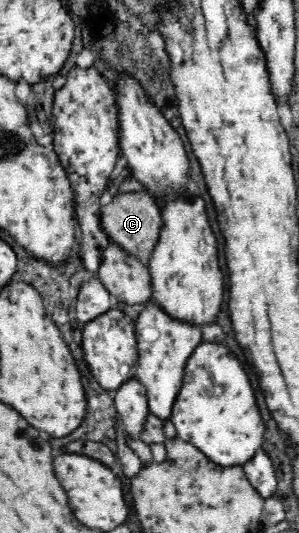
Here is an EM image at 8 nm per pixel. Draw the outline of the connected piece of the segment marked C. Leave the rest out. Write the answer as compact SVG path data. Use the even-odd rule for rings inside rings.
M119 192L114 198L102 203L100 217L102 228L111 242L121 246L129 255L146 262L148 266L163 225L158 201L150 197L148 192Z

